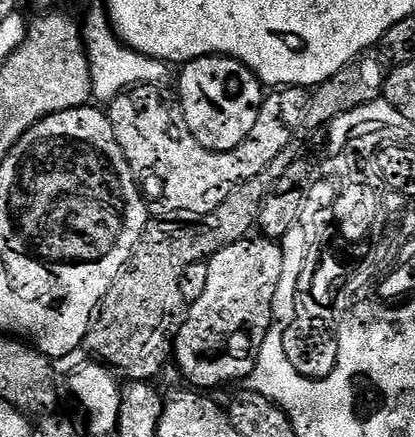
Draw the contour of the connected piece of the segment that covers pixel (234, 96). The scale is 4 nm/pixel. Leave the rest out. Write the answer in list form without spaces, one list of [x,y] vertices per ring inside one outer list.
[[[220,55],[200,57],[194,61],[184,62],[182,69],[185,70],[182,71],[181,82],[177,85],[178,91],[181,92],[179,104],[187,119],[187,127],[191,131],[191,135],[195,135],[195,139],[199,139],[199,143],[203,147],[216,153],[226,153],[239,147],[239,143],[243,143],[247,139],[251,127],[255,127],[257,112],[261,110],[261,102],[267,96],[261,80],[243,63],[239,63],[233,57]]]

